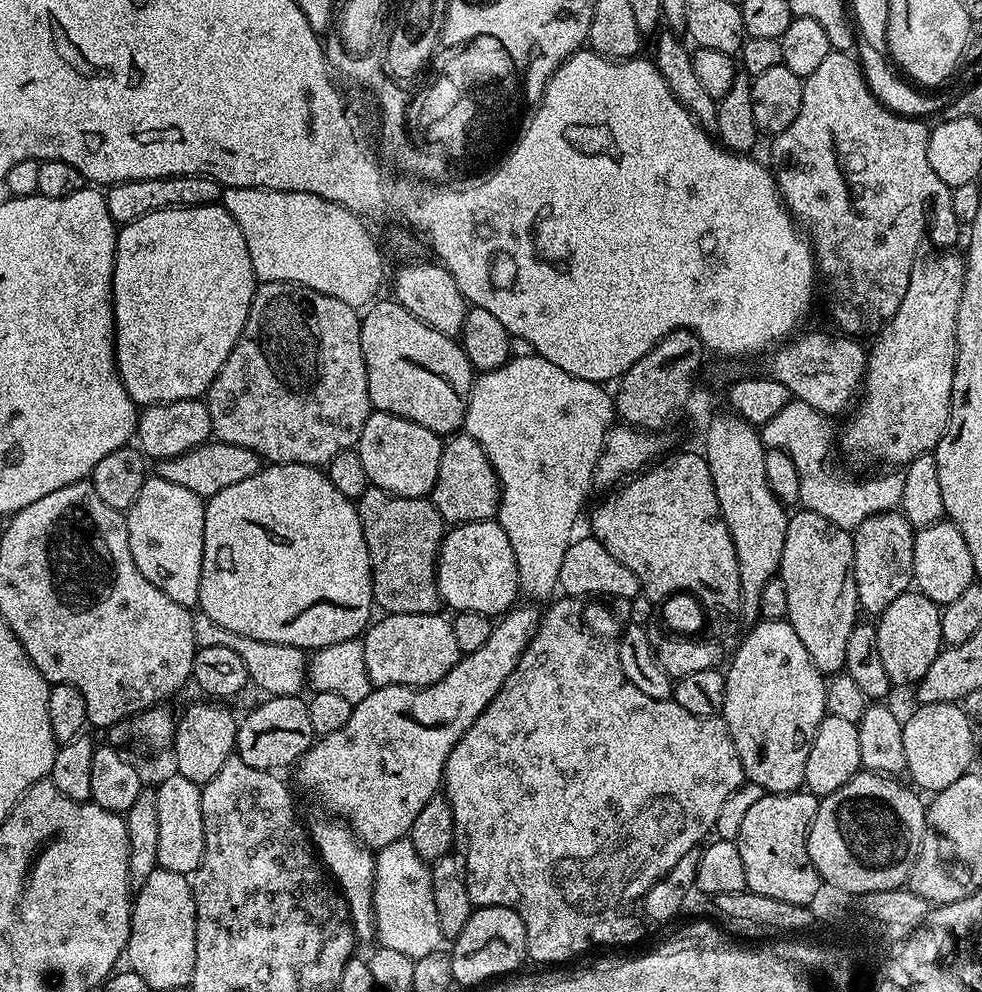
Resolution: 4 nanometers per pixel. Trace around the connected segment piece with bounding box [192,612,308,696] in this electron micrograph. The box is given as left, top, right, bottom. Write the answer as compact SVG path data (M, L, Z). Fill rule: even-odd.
M198 612L193 615L194 638L197 647L225 646L234 650L246 665L249 681L268 696L299 696L307 683L307 655L303 649L280 643L262 642L234 634L211 621L210 616Z

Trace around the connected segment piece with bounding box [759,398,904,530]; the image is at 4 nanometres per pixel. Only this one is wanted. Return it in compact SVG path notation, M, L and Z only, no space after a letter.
M792 398L789 399L786 406L782 406L782 410L778 410L778 414L774 414L774 418L770 418L770 422L766 422L762 425L759 429L760 440L764 443L765 449L769 450L771 448L777 448L786 454L790 454L790 462L794 462L794 470L798 470L798 478L800 479L800 504L803 505L807 511L813 512L814 514L822 514L822 518L826 518L826 522L834 522L834 526L838 526L839 528L855 530L862 522L866 522L866 518L870 518L874 514L899 509L900 499L902 498L902 482L904 481L904 473L900 470L884 470L881 471L884 472L881 476L872 476L869 480L855 480L854 477L847 476L847 474L836 465L837 453L834 451L834 432L832 436L832 424L833 421L829 419L829 417L825 416L823 412L814 410L814 406L806 406L806 402Z

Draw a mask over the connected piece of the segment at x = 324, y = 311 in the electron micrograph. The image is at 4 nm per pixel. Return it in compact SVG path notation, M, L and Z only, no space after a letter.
M263 282L257 287L254 298L250 302L250 314L234 350L230 350L230 358L218 370L214 382L206 393L206 403L210 410L213 437L222 442L230 442L234 446L246 446L246 450L254 450L261 461L268 464L310 464L326 466L334 454L347 448L355 449L358 438L362 434L362 426L366 426L366 418L374 410L370 390L368 389L368 371L362 354L362 338L360 337L359 311L346 302L338 302L338 298L330 298L326 294L318 294L318 290L310 290L306 286L298 286L290 282Z

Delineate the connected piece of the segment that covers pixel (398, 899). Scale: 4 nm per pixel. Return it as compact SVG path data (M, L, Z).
M406 838L382 846L376 853L374 870L374 918L379 947L398 950L411 960L441 951L445 943L442 926L438 926L438 909L434 906L434 890L429 865Z

